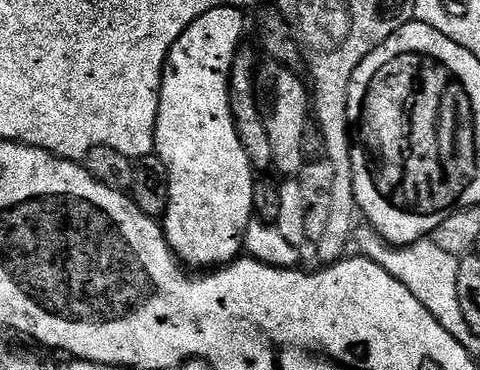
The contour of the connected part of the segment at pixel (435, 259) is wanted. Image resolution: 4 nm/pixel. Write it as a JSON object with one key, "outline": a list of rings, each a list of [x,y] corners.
{"outline":[[[421,239],[412,245],[388,247],[385,250],[382,264],[388,270],[388,274],[401,281],[410,291],[410,295],[438,324],[446,327],[449,333],[459,334],[464,325],[464,316],[458,307],[458,287],[456,286],[460,266],[458,258],[446,251],[441,251],[439,247],[434,247],[431,239]]]}

